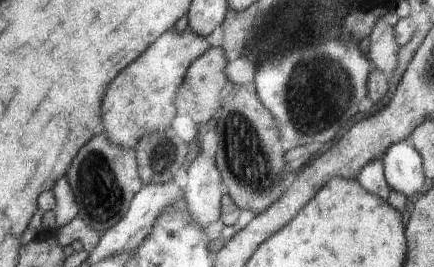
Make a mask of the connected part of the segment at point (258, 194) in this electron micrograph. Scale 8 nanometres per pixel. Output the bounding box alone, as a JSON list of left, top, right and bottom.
[215,83,297,213]

